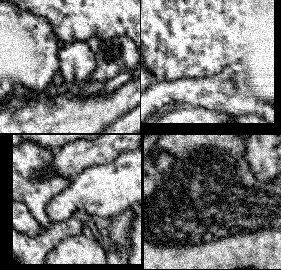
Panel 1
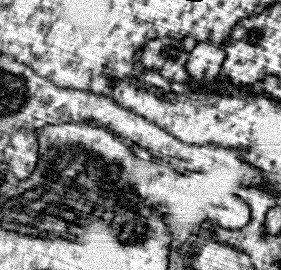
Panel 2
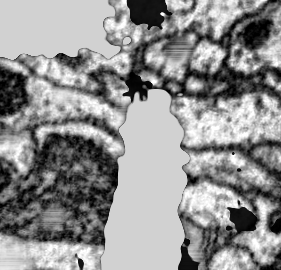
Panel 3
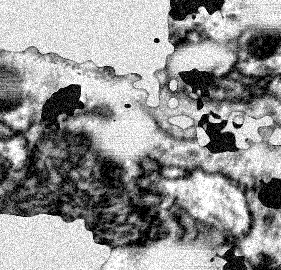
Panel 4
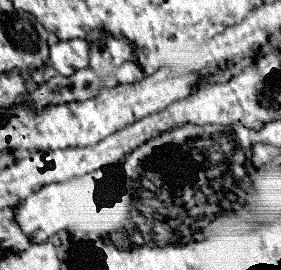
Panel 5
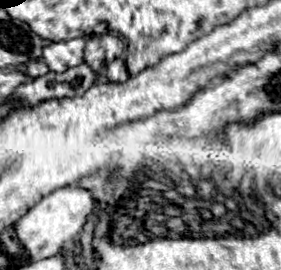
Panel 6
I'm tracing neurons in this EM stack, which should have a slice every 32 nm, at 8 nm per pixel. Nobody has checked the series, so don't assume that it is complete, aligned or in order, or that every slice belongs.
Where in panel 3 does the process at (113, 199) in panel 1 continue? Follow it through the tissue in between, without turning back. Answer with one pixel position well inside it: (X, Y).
(214, 207)

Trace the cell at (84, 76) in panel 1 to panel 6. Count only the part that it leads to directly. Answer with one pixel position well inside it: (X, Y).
(62, 56)

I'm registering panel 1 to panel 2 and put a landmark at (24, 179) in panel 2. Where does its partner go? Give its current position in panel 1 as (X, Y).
(264, 178)

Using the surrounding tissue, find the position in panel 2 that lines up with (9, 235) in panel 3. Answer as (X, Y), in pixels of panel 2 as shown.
(13, 233)

